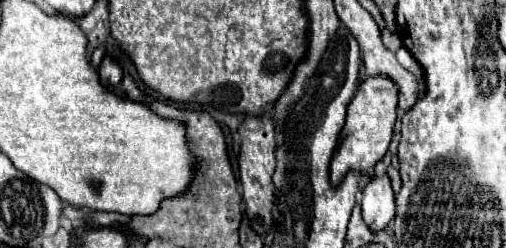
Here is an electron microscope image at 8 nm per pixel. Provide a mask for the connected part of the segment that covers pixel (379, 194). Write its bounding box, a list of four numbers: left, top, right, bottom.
[362,173,394,231]

